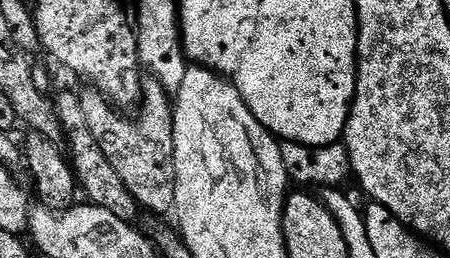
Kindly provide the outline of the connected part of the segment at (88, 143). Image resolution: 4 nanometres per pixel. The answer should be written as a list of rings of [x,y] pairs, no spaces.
[[[75,91],[73,93],[60,92],[54,96],[54,103],[60,119],[63,139],[65,141],[68,139],[66,152],[70,157],[72,170],[76,173],[79,191],[83,195],[85,192],[88,195],[85,197],[102,210],[110,210],[110,214],[123,220],[135,221],[138,205],[134,194],[130,194],[130,190],[126,190],[126,182],[122,182],[122,178],[118,178],[118,170],[114,170],[114,166],[110,166],[110,158],[106,158],[106,154],[102,154],[102,146],[98,146],[98,142],[94,142],[94,134],[90,134],[90,125],[86,123],[79,95]]]

